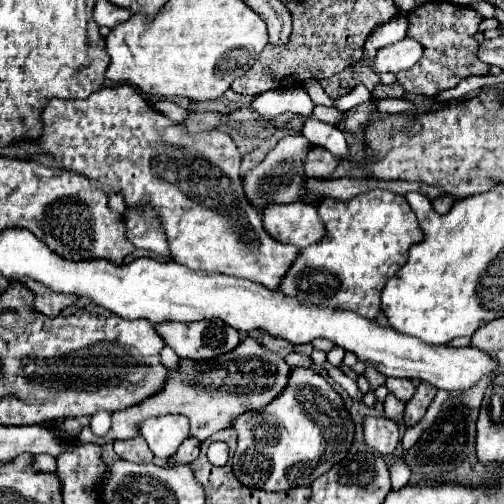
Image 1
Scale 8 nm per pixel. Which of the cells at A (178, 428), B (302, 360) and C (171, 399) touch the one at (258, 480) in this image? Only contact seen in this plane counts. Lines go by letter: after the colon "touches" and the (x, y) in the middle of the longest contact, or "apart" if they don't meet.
A: apart
B: touches (303, 367)
C: touches (268, 403)

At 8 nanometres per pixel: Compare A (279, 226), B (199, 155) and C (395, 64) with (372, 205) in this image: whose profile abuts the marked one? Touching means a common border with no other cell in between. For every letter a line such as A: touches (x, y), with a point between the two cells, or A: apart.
A: touches (322, 226)
B: touches (288, 271)
C: apart

